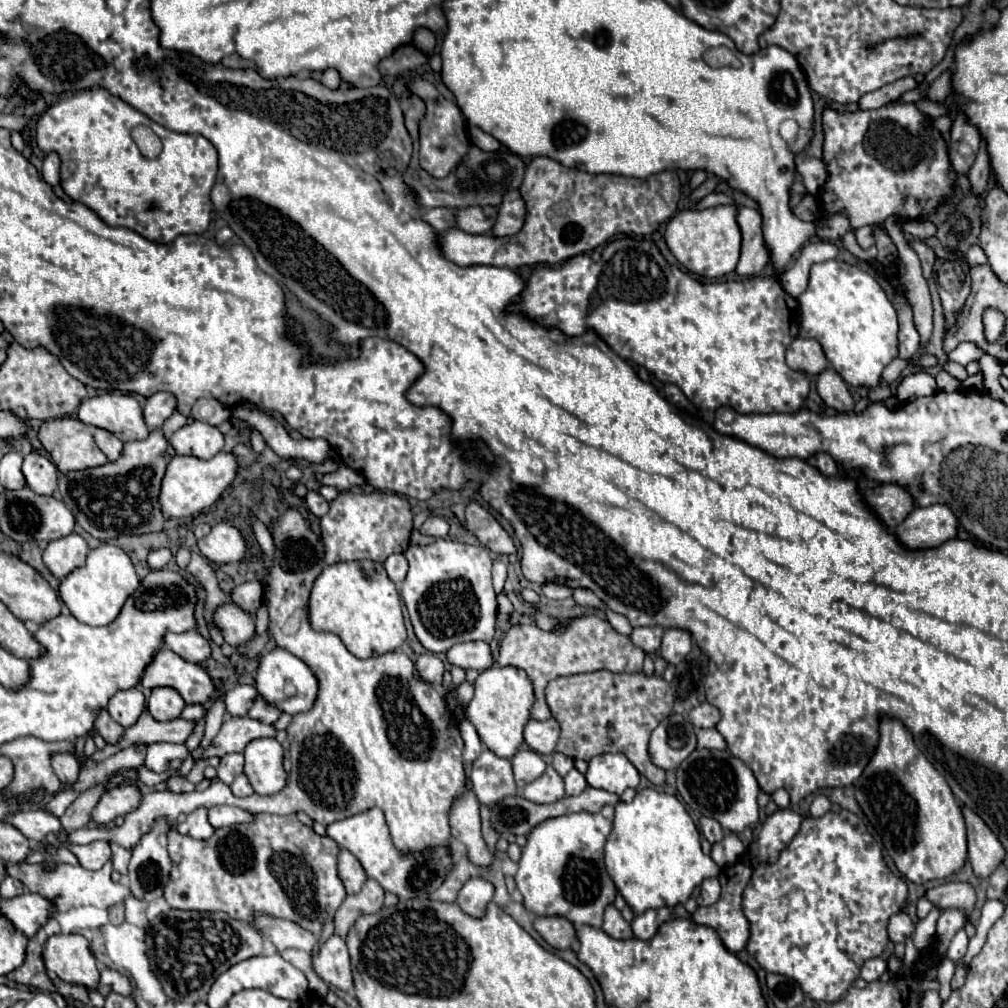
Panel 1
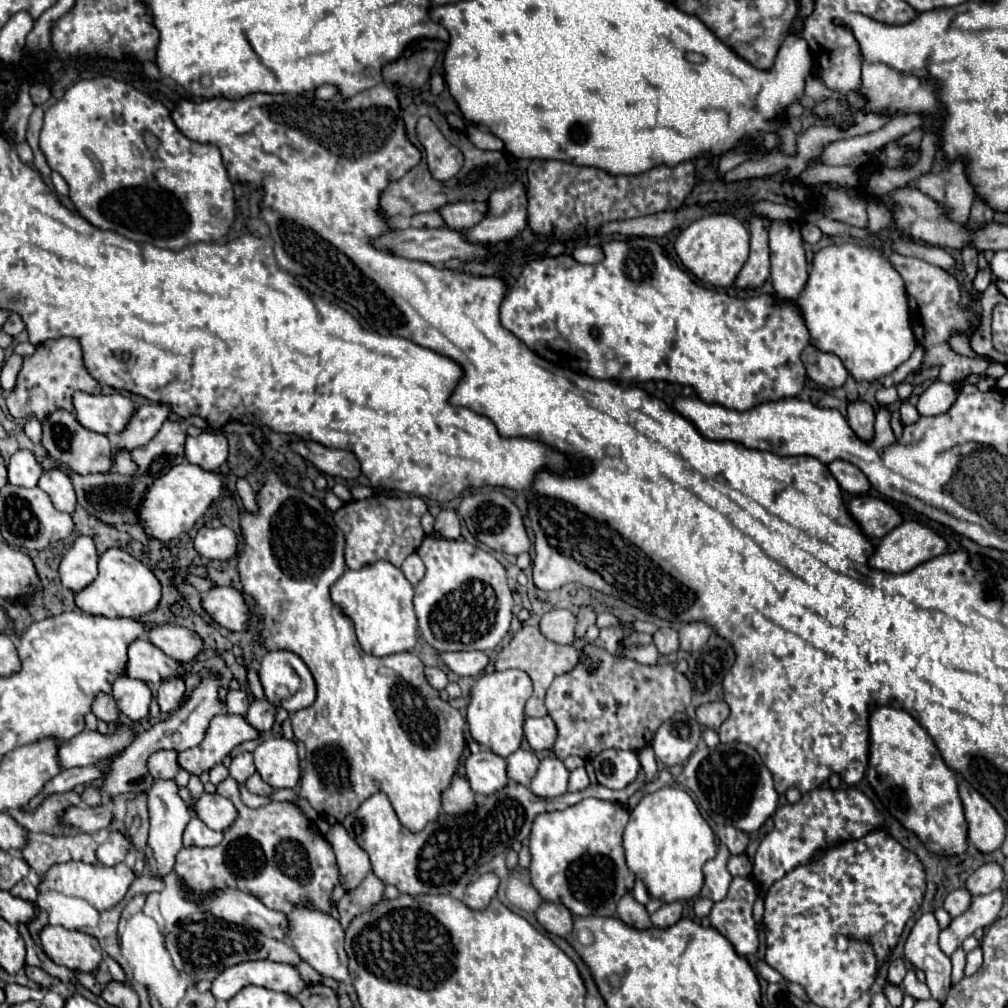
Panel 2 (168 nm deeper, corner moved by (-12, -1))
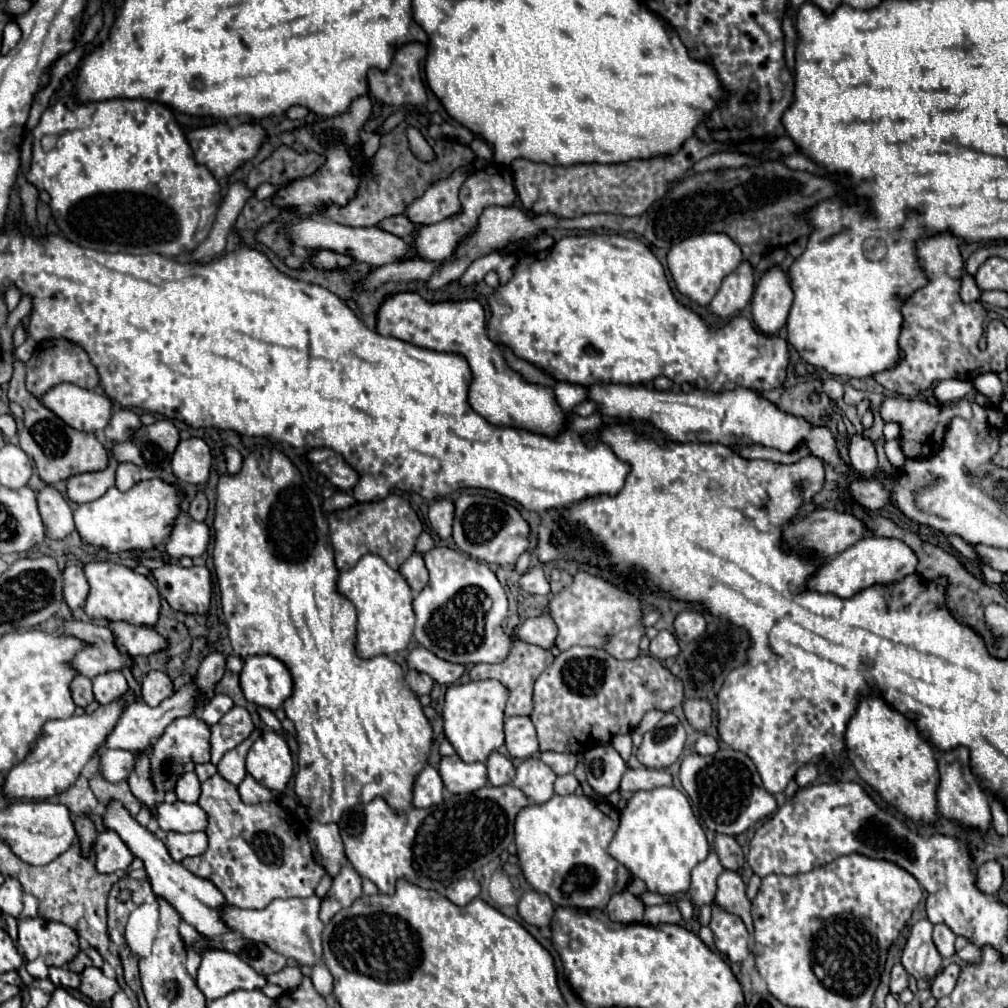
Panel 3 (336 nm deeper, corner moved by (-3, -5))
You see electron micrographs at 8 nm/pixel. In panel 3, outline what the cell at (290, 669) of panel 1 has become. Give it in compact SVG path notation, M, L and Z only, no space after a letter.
M250 656L240 672L240 686L248 702L278 710L292 696L294 682L284 662L274 656Z

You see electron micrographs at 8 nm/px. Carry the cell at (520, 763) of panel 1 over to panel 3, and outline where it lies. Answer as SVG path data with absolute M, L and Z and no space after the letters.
M492 752L486 760L486 768L488 768L488 782L492 786L504 786L510 784L512 778L516 776L516 768L512 764L512 758L500 754L500 752Z

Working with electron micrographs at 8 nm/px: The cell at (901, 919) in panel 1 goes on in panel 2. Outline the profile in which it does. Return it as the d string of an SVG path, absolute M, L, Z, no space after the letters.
M933 912L923 914L905 942L905 958L925 972L931 996L943 1004L951 988L951 960L939 948L939 932Z

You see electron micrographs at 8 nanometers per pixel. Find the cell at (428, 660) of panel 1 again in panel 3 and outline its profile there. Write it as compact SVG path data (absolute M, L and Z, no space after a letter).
M408 670L408 672L406 672L406 680L408 680L410 688L414 690L414 694L418 694L418 696L430 694L432 684L434 684L434 680L432 680L428 674L416 672L416 670Z

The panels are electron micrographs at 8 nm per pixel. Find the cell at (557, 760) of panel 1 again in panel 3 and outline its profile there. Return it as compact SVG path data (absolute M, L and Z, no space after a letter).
M542 752L540 754L540 760L544 764L548 764L558 776L572 772L580 758L582 758L582 754L558 754L558 752Z

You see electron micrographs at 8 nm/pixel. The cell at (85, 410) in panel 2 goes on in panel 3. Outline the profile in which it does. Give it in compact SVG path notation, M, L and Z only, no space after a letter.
M58 384L42 396L42 404L74 430L98 432L112 418L112 402L106 396L74 384Z

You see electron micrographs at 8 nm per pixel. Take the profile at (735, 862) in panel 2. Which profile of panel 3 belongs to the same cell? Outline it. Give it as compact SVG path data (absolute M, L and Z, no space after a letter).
M724 870L718 878L718 892L716 892L716 904L720 904L724 910L738 914L748 932L754 934L754 924L752 924L752 916L750 916L750 900L744 894L746 884L742 882L738 872L732 870Z

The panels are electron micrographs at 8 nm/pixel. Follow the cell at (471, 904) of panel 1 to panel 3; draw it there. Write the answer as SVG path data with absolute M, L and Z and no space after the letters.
M458 880L446 888L446 898L454 902L456 906L466 906L480 894L480 882L478 880Z

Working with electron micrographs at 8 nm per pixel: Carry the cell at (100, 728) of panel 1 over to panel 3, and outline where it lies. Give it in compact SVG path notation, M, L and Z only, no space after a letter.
M78 674L72 682L72 696L74 696L76 706L82 706L82 708L86 708L90 702L94 702L96 698L92 694L92 680Z

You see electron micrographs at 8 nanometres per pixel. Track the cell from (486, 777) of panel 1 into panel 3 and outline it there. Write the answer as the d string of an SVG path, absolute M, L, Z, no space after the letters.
M458 754L442 758L440 776L452 794L472 794L472 790L480 790L488 782L488 770L482 762L466 764Z

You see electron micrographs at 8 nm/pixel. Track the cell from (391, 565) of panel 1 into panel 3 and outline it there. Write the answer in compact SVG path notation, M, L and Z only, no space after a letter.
M412 554L400 566L400 574L404 576L404 580L408 582L408 586L412 588L412 592L420 592L426 586L426 582L428 582L428 570L426 570L424 560L420 558L420 554Z

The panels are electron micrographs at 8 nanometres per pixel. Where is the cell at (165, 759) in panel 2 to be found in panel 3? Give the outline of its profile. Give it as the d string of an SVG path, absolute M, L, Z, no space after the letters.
M106 750L100 760L100 774L110 782L122 782L136 766L136 754L130 750Z

